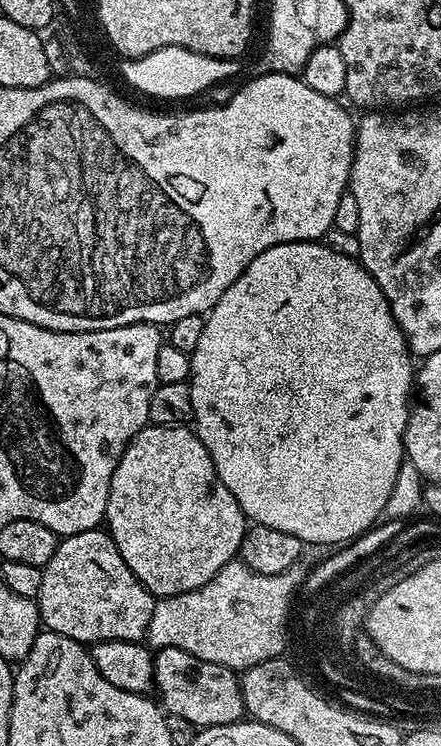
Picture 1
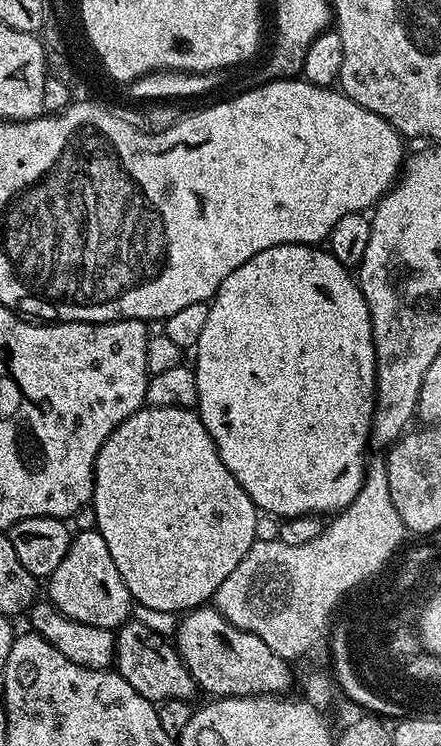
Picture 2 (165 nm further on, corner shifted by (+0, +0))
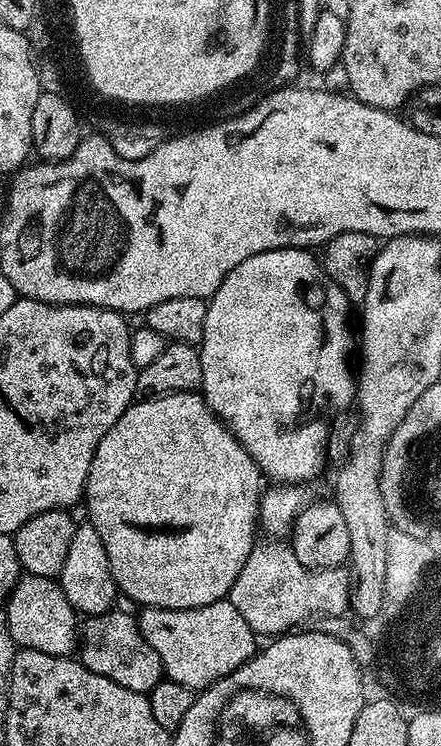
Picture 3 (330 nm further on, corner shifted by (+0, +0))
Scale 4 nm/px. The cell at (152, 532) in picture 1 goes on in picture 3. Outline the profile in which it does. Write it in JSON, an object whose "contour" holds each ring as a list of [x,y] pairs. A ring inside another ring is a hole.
{"contour":[[[199,391],[137,399],[124,411],[122,418],[118,418],[118,422],[106,430],[106,438],[98,442],[98,450],[94,450],[94,462],[90,462],[90,474],[84,487],[84,500],[88,504],[86,520],[94,526],[94,530],[98,530],[98,538],[102,538],[102,546],[106,546],[106,558],[110,558],[110,574],[114,574],[117,589],[144,608],[169,608],[175,612],[210,606],[210,602],[225,599],[238,574],[242,574],[246,558],[250,558],[252,549],[258,543],[256,532],[262,495],[260,480],[262,473],[254,458],[250,458],[248,451],[240,445],[227,424],[212,412]]]}

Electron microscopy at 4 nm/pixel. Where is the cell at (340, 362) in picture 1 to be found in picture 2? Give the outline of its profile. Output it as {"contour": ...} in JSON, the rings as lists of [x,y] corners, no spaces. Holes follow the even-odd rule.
{"contour":[[[279,244],[273,248],[254,254],[234,274],[230,274],[218,286],[215,296],[208,304],[206,327],[198,338],[194,349],[196,361],[196,381],[198,382],[198,402],[196,408],[200,421],[206,426],[222,462],[226,462],[226,470],[238,478],[238,486],[250,494],[261,513],[269,512],[272,516],[287,518],[290,516],[320,516],[341,512],[354,502],[360,492],[366,475],[364,455],[370,449],[372,434],[372,415],[376,409],[376,355],[374,354],[374,338],[372,337],[372,319],[366,306],[366,298],[362,294],[359,283],[350,277],[338,258],[320,246],[310,244]]]}

